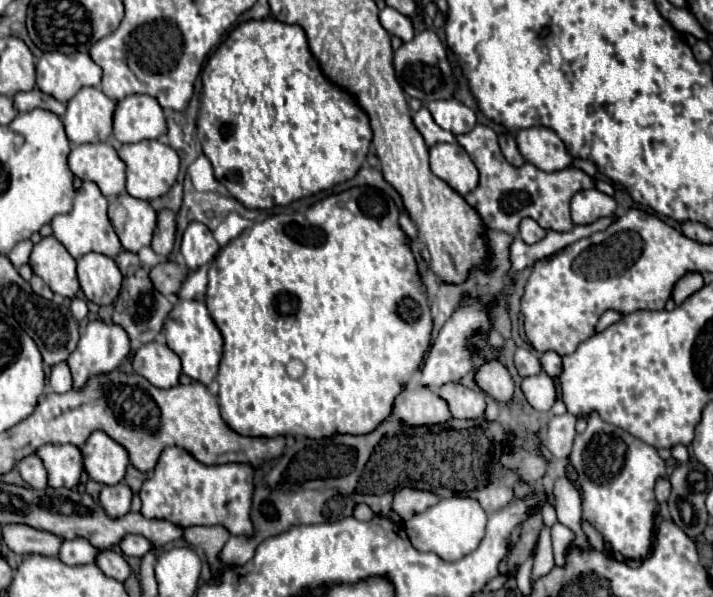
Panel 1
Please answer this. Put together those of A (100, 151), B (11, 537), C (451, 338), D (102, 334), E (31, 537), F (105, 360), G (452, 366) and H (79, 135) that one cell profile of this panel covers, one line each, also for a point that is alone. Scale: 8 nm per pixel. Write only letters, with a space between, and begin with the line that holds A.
A
B E
C G
D F
H

